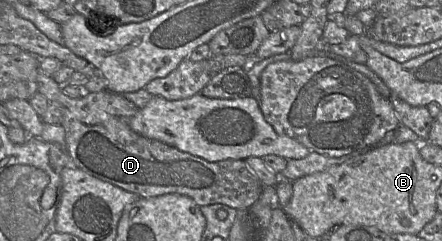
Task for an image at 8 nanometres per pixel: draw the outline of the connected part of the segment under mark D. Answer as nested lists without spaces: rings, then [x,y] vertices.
[[[42,72],[38,73],[37,76],[37,84],[38,84],[38,93],[44,95],[49,102],[53,102],[58,105],[61,114],[62,114],[62,127],[65,130],[65,151],[70,156],[74,166],[83,170],[87,174],[98,178],[104,182],[108,182],[114,186],[122,188],[126,191],[133,192],[139,196],[139,198],[151,198],[156,196],[161,196],[164,194],[177,193],[181,195],[185,195],[190,197],[195,201],[199,206],[211,205],[211,204],[225,204],[237,210],[248,210],[250,206],[256,203],[262,194],[264,185],[260,181],[260,179],[254,174],[254,172],[247,166],[244,160],[234,160],[227,159],[221,160],[217,162],[209,162],[203,158],[198,156],[183,152],[178,150],[177,148],[160,142],[158,140],[149,139],[144,136],[141,136],[134,132],[129,125],[131,118],[137,113],[138,108],[126,98],[124,98],[121,94],[117,94],[108,90],[102,90],[96,93],[89,93],[81,98],[73,98],[67,96],[63,93],[60,85],[53,80],[52,77],[44,75]]]

